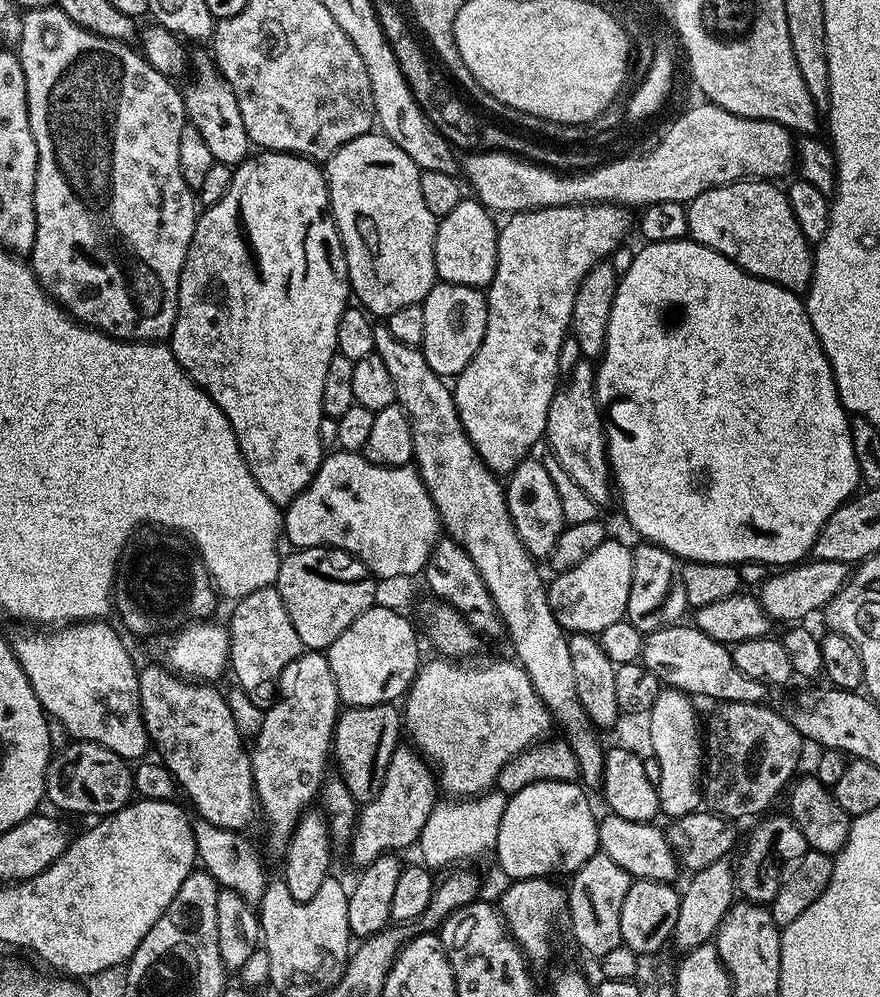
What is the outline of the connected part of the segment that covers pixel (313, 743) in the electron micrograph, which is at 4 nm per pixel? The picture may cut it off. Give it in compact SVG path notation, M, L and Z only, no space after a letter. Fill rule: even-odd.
M304 650L286 670L282 670L278 685L278 699L267 709L262 722L262 730L255 736L251 745L252 787L256 789L256 802L262 813L262 820L268 823L268 844L276 851L283 853L288 846L288 839L296 828L296 823L306 811L306 806L317 799L318 791L325 777L324 767L330 764L332 734L336 730L336 717L341 711L340 695L330 670L327 655L320 650Z

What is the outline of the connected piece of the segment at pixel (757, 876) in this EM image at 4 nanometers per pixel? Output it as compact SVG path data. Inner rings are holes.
M771 816L764 818L769 820L759 821L761 824L749 834L744 849L743 844L739 849L740 861L737 859L734 864L739 895L745 901L765 906L771 905L778 890L782 890L782 882L786 882L786 878L794 874L794 866L798 866L798 862L802 862L802 858L810 850L806 838L802 838L802 830L798 830L791 816Z

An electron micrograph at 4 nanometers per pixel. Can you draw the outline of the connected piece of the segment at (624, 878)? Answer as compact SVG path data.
M598 851L585 862L578 871L571 873L572 885L567 885L566 924L572 927L576 944L588 956L599 958L610 954L610 950L621 947L622 902L626 890L630 890L633 877L618 862L613 862L610 854Z

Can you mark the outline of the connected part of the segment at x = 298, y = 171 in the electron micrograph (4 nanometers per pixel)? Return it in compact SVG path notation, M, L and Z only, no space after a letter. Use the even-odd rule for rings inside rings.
M260 150L255 154L235 165L232 181L223 198L199 213L194 238L190 242L190 250L180 275L180 314L172 327L170 347L174 358L188 371L189 378L226 414L238 438L246 466L250 474L254 474L254 482L262 486L262 494L266 494L266 498L278 506L287 506L291 500L298 498L298 494L302 494L302 490L306 490L326 455L325 445L320 443L318 434L323 410L323 383L326 382L326 370L331 358L337 353L338 318L342 318L342 314L350 307L350 285L346 254L328 206L328 177L325 169L317 161L307 156L295 156L293 152Z

